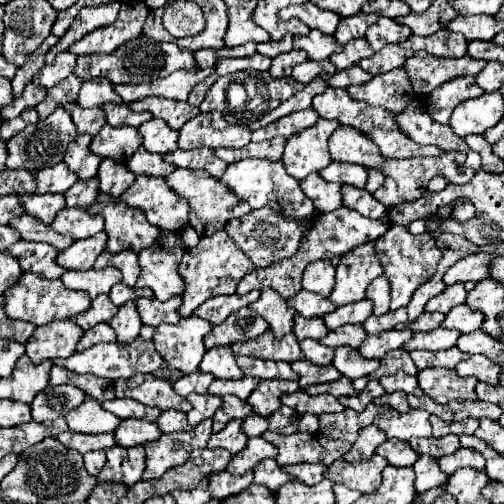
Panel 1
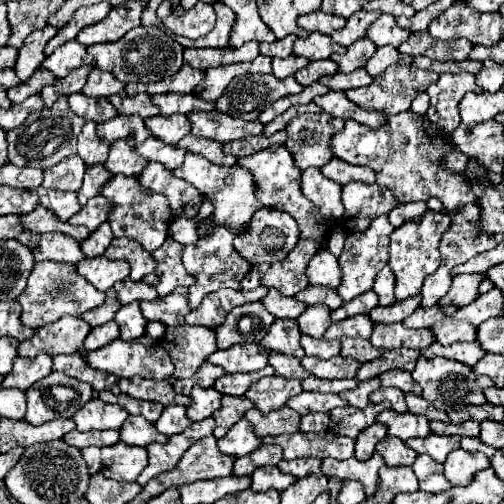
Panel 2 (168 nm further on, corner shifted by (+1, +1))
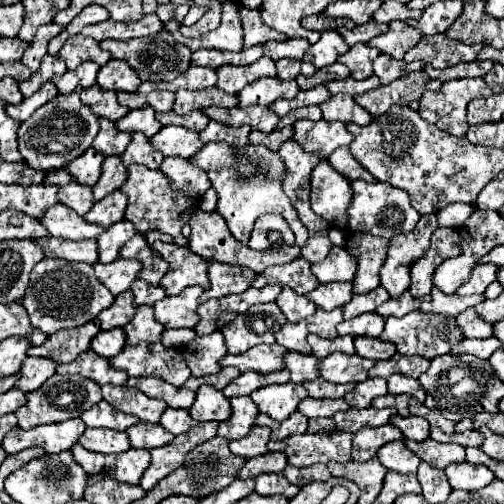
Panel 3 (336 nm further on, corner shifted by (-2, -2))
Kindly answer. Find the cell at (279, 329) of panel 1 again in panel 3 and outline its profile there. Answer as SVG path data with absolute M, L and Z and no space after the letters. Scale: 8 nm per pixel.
M283 287L281 295L279 295L279 299L275 303L279 305L279 309L283 311L283 315L291 323L307 319L309 315L313 315L317 311L315 303L311 303L305 295L295 295L289 287Z

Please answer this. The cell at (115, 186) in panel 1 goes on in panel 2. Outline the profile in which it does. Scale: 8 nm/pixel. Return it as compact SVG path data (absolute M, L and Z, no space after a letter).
M118 140L110 148L110 156L104 162L104 168L110 170L112 174L124 174L124 176L138 176L148 160L140 156L130 144L124 144L124 140Z

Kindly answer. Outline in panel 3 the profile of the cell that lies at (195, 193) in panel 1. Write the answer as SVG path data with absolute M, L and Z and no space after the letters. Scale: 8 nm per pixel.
M207 143L199 153L195 153L189 163L197 169L203 169L211 181L211 187L217 191L217 213L223 215L223 219L229 225L229 231L233 233L233 237L241 243L247 243L253 231L253 223L257 217L265 215L265 213L275 213L281 215L288 222L290 228L295 234L295 244L300 248L303 247L308 239L308 231L301 223L297 212L291 207L291 201L287 199L287 195L281 189L281 179L283 179L283 161L279 159L279 155L275 155L273 151L265 149L265 147L243 147L243 151L231 151L225 143Z

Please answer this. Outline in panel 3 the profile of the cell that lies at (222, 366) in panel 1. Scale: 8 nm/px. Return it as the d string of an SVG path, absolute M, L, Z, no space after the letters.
M277 343L267 347L251 347L251 351L245 351L243 355L225 355L219 365L221 367L237 367L241 373L245 371L257 371L257 373L271 373L283 369L283 355L287 353L285 347L279 347Z

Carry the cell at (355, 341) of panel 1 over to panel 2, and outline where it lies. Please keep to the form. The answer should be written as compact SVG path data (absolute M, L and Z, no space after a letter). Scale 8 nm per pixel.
M352 316L348 320L330 324L324 338L326 340L346 338L346 336L350 336L350 338L370 338L372 328L374 328L374 324L372 324L372 320L368 320L368 316Z

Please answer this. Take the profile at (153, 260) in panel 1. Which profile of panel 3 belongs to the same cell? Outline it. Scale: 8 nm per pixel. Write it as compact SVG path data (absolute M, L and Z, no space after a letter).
M155 241L155 245L161 257L169 263L169 271L159 283L167 295L179 295L189 285L199 285L203 289L209 287L207 265L189 247L179 247L175 243L163 241Z

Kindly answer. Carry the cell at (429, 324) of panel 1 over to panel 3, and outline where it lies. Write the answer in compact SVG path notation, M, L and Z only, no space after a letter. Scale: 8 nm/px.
M439 289L431 291L431 301L423 301L419 311L423 313L437 313L445 319L459 315L461 311L473 307L475 303L483 301L483 295L469 295L469 297L457 297L457 295L443 295Z

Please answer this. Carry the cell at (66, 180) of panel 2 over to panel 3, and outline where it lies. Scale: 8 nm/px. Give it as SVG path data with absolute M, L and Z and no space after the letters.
M93 147L87 149L81 157L69 161L63 165L63 169L79 183L79 185L95 185L95 179L99 179L99 167L103 163L103 155L99 155Z

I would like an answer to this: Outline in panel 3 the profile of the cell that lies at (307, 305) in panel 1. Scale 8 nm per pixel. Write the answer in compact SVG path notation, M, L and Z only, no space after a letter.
M327 283L327 285L317 285L317 289L313 289L307 297L317 307L325 311L333 311L349 303L353 293L351 293L351 283Z

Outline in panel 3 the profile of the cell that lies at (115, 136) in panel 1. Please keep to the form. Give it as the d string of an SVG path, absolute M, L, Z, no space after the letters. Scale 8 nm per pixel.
M143 107L143 109L133 109L125 117L115 121L115 127L117 131L123 131L123 133L139 131L147 139L151 139L161 129L161 123L155 119L155 111L151 111L151 107Z

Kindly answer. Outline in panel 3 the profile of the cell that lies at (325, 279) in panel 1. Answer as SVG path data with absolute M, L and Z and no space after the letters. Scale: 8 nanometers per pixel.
M333 247L331 255L327 255L325 261L311 265L313 275L319 279L319 283L331 283L331 281L343 281L349 283L355 277L355 261L343 247Z

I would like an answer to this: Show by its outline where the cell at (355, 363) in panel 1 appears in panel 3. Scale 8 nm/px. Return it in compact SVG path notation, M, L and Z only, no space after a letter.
M355 337L355 353L373 361L385 361L395 355L395 345L371 337Z

